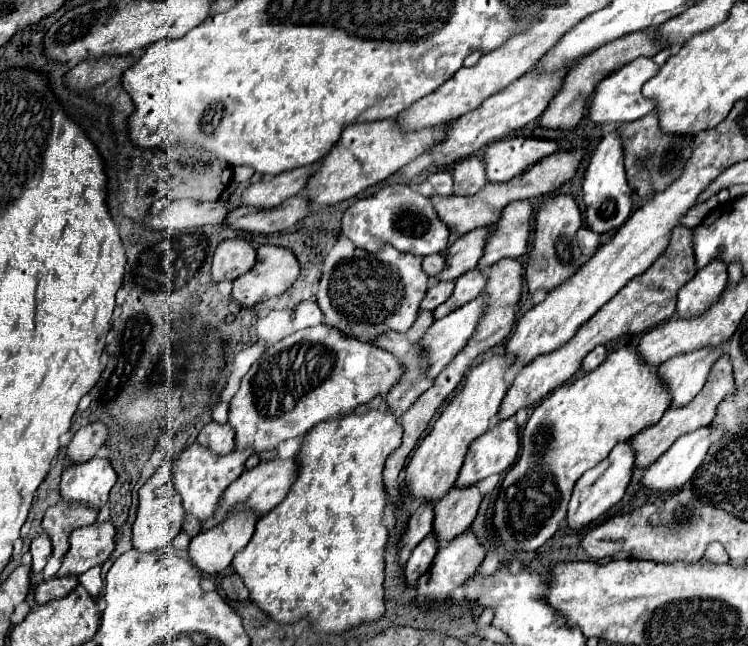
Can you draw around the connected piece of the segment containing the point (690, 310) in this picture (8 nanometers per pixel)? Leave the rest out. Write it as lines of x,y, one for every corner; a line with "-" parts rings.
712,259
686,285
682,285
678,293
678,315
694,317
698,313
704,313
722,295
726,281
726,265
720,259

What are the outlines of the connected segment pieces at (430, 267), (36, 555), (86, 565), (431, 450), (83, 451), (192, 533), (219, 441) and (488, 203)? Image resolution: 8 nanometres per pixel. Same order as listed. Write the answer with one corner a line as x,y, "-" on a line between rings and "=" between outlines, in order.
434,253
434,255
428,255
422,263
422,269
430,275
430,277
436,277
444,267
444,257
440,253
=
46,533
32,539
30,555
32,555
32,573
40,573
52,555
52,545
50,545
50,539
46,537
=
112,521
92,523
90,527
80,527
70,535
70,549
62,559
58,575
82,575
88,569
108,561
114,551
116,527
=
492,355
490,359
484,359
482,363
474,365
468,371
460,393
456,393
454,399
446,405
446,409
434,423
432,431
424,437
424,441
420,443
420,447
416,449
414,457
410,459
406,467
406,481
408,481
408,489
414,499
438,501
450,491
450,487
454,485
462,469
468,445
480,433
490,429
492,425
490,419
496,419
498,415
500,403
508,391
504,373
512,367
512,363
514,363
514,357
510,355
=
90,423
82,429
78,429
70,441
70,447
66,447
66,455
72,465
90,461
100,447
104,447
104,441
108,437
108,429
102,423
=
185,515
184,521
182,523
182,530
186,532
191,538
195,537
200,533
201,522
192,515
=
210,421
202,427
198,443
208,447
212,453
230,453
234,451
234,429
228,423
220,425
216,421
=
558,151
550,157
544,157
542,161
534,163
530,169
526,169
524,173
520,173
518,177
512,177
506,183
486,183
486,187
482,189
482,193
470,195
470,197
442,197
442,195
434,195
432,197
432,205
438,213
438,217
442,217
442,221
448,225
448,229
456,235
464,235
472,229
478,227
486,227
490,223
496,223
500,217
500,211
512,203
512,201
520,201
520,199
532,199
532,197
540,197
540,195
548,195
554,189
558,189
560,185
564,185
566,181
570,181
576,175
576,169
580,165
580,151

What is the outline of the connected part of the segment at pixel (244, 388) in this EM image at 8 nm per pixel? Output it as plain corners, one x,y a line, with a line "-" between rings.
326,323
296,331
266,349
260,355
258,363
254,363
250,371
242,377
240,389
230,401
228,417
228,423
236,429
236,449
252,447
254,453
272,451
284,439
306,435
320,421
350,413
352,409
368,403
376,395
388,395
390,387
394,385
394,381
398,381
398,377
402,377
402,367
398,365
398,359
384,349
374,347
372,343
362,343
354,337
348,337

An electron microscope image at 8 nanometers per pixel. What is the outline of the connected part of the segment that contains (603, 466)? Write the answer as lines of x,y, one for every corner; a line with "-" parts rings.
622,441
610,451
610,455
602,463
598,463
598,467
588,469
584,473
584,477
578,479
574,493
572,493
572,499
568,503
570,529
582,529
590,521
594,521
602,513
606,513
612,505
616,505
626,493
626,487
632,479
632,471
634,471
634,449
630,447
630,441

